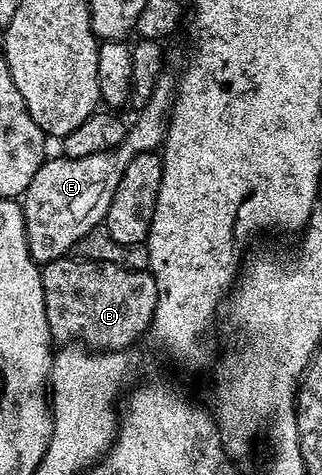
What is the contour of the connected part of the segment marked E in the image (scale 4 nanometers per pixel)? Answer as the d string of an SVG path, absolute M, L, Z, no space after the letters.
M164 76L156 84L153 96L146 106L141 107L138 119L127 129L126 138L113 150L103 154L93 154L83 158L51 157L43 161L42 166L32 176L32 184L26 189L20 212L26 221L26 239L29 255L39 264L55 262L57 258L69 255L76 240L84 236L93 226L105 219L116 184L132 160L140 152L157 151L166 136L166 123L176 93L175 79Z

